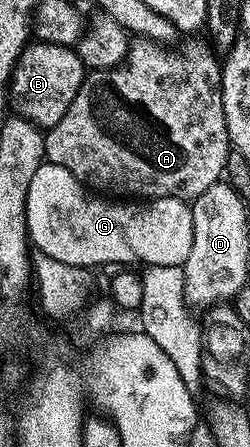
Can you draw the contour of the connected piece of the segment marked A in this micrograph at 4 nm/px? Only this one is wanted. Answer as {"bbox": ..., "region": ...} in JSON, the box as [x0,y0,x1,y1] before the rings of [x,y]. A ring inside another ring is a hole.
{"bbox":[43,36,233,200],"region":[[[139,36],[130,43],[127,57],[120,65],[110,66],[108,70],[90,71],[65,116],[46,131],[43,139],[46,161],[69,168],[69,172],[73,172],[75,179],[84,186],[107,196],[134,196],[139,200],[194,200],[201,196],[205,188],[224,177],[227,157],[233,149],[229,128],[225,124],[221,62],[215,59],[216,51],[206,41],[203,42],[187,42],[180,50],[170,50],[171,46],[162,41]],[[131,76],[145,80],[147,88],[163,86],[163,90],[167,90],[167,122],[154,114],[147,103],[123,94],[123,80]]]}

